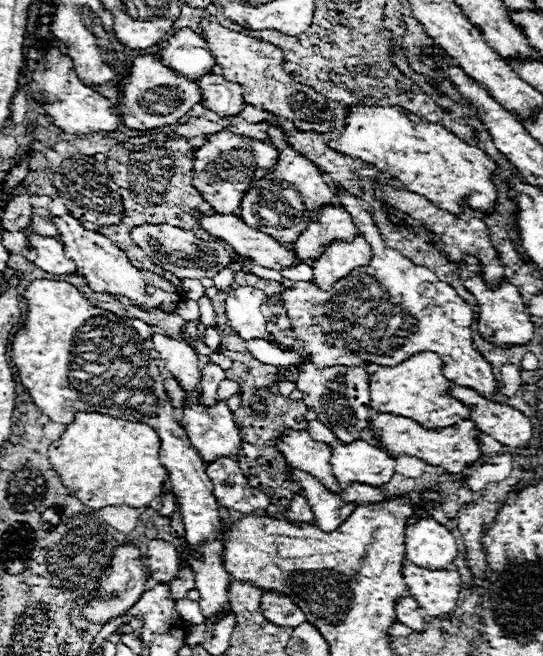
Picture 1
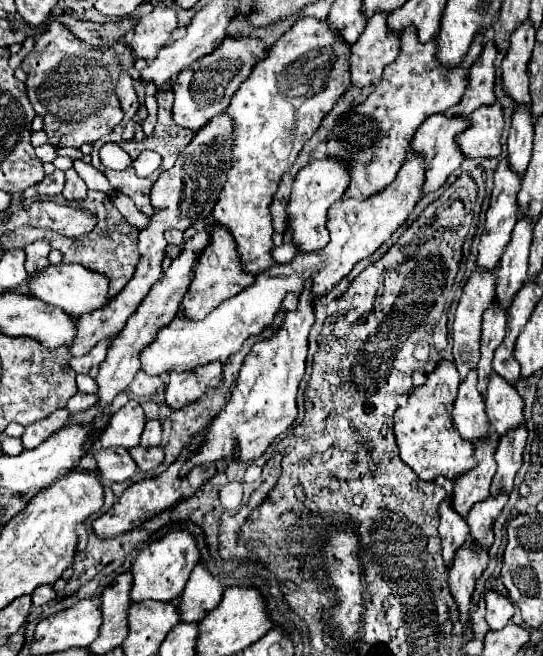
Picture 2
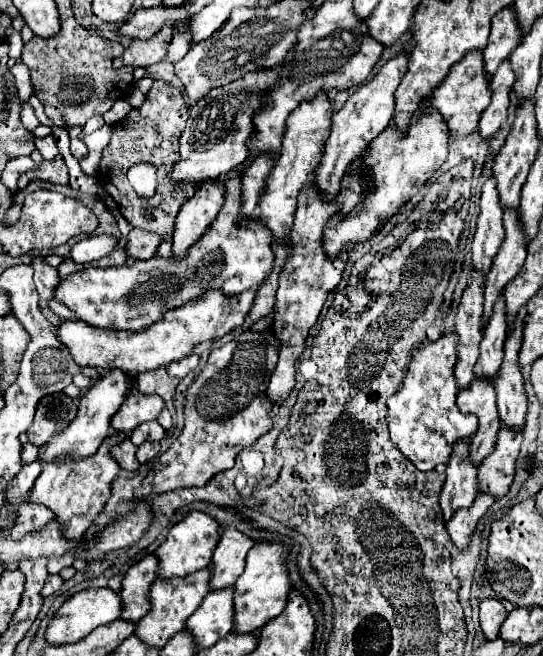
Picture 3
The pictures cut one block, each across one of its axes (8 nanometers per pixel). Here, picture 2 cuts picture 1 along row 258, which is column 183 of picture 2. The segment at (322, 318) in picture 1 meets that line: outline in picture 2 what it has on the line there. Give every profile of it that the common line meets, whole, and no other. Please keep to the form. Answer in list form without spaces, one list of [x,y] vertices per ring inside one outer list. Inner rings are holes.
[[[210,362],[206,366],[196,366],[188,372],[172,372],[166,386],[166,404],[172,410],[180,410],[188,404],[194,404],[208,390],[218,390],[224,382],[222,370],[222,362]]]

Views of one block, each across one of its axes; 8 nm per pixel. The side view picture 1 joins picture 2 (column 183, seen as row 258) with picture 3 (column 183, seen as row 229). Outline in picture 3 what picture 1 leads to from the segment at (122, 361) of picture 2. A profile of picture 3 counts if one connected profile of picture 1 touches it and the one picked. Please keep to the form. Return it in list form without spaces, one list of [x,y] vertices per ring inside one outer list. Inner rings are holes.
[[[214,180],[198,188],[192,198],[180,208],[176,216],[176,228],[172,234],[172,254],[184,256],[186,250],[204,234],[204,230],[214,222],[218,210],[224,204],[224,182]]]

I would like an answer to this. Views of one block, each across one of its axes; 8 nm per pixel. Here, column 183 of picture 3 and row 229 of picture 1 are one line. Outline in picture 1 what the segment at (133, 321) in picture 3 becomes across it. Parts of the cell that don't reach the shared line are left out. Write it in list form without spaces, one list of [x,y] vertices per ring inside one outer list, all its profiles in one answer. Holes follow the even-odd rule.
[[[270,126],[268,138],[272,138],[272,144],[278,148],[278,164],[272,172],[268,172],[268,176],[264,176],[264,180],[258,180],[260,186],[252,186],[244,194],[240,216],[248,226],[260,228],[260,232],[268,232],[270,236],[276,236],[276,240],[292,244],[310,224],[310,212],[318,212],[322,206],[334,204],[336,194],[324,182],[318,166],[286,142],[284,130],[280,126]],[[260,210],[264,212],[260,214]]]

